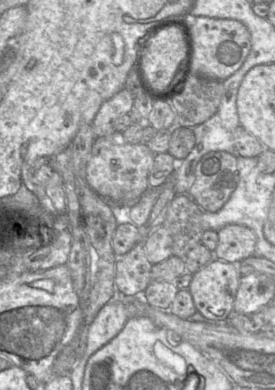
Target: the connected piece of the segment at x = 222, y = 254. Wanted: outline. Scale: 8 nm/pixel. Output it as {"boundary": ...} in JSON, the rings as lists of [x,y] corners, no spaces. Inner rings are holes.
{"boundary":[[[228,224],[218,231],[218,242],[213,251],[214,258],[238,264],[254,254],[256,247],[255,233],[244,225]]]}

